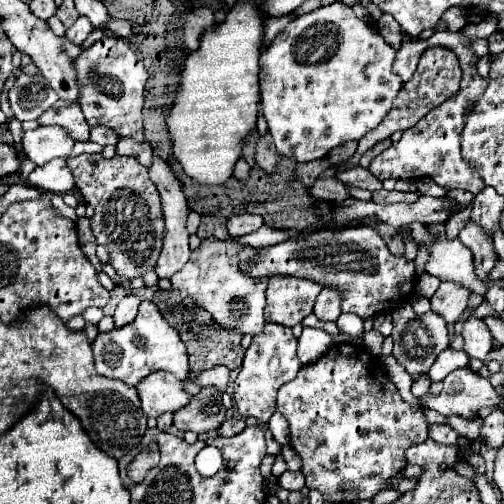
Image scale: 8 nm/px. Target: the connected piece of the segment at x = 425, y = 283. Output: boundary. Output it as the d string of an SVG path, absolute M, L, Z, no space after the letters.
M424 272L424 274L418 278L418 284L416 284L416 286L418 286L418 290L420 290L420 294L422 294L424 298L432 298L434 292L438 290L438 286L440 286L440 280Z

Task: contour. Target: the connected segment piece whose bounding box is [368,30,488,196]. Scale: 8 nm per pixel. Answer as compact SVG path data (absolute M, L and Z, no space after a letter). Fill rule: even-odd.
M448 30L436 32L428 42L440 42L440 46L450 46L456 52L462 69L458 96L446 100L436 110L430 110L426 114L426 118L422 118L414 128L406 130L398 142L394 142L388 150L378 154L372 160L368 170L378 180L386 180L386 178L392 178L392 180L398 180L398 178L400 180L430 178L438 186L444 186L444 188L450 188L450 190L452 188L462 188L462 190L468 190L468 192L472 192L476 196L478 192L482 192L486 188L486 184L474 172L474 168L470 164L466 164L466 160L462 158L462 152L460 152L460 132L464 130L464 124L466 124L464 114L467 111L471 111L467 109L474 108L484 90L486 90L488 80L484 80L476 72L478 56L472 52L472 40L466 38L462 32L448 32Z

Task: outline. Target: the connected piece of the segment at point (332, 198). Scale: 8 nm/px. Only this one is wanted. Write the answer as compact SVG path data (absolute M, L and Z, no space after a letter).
M318 178L316 184L310 188L310 194L314 194L316 198L340 204L346 198L350 198L350 192L346 190L346 184L342 184L338 178Z

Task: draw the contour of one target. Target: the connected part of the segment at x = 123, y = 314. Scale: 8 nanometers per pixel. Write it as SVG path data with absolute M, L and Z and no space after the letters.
M136 294L126 296L126 298L118 304L118 308L116 308L116 312L114 312L114 326L126 326L126 324L130 324L130 322L136 318L138 306L140 306L140 298L138 298Z

